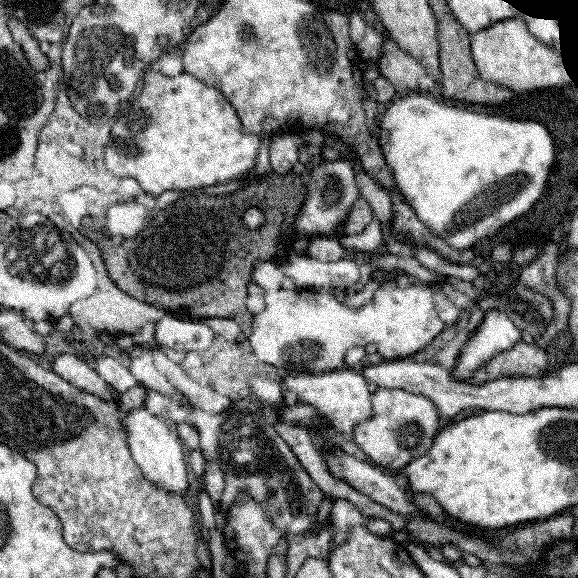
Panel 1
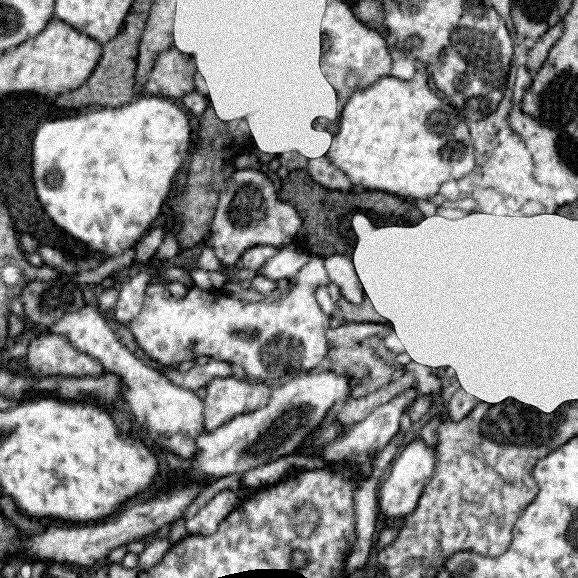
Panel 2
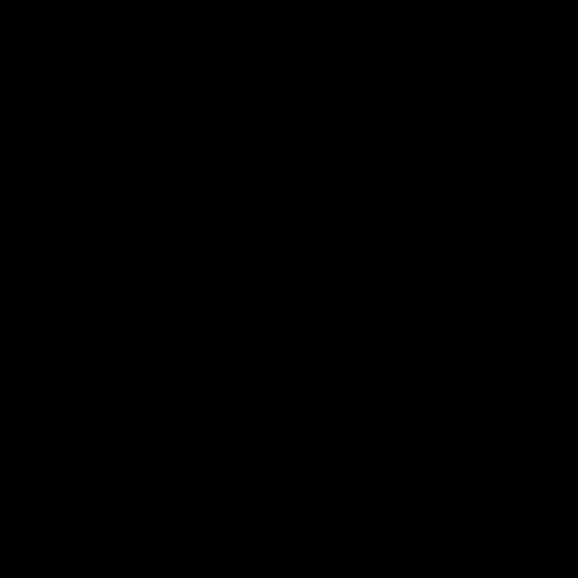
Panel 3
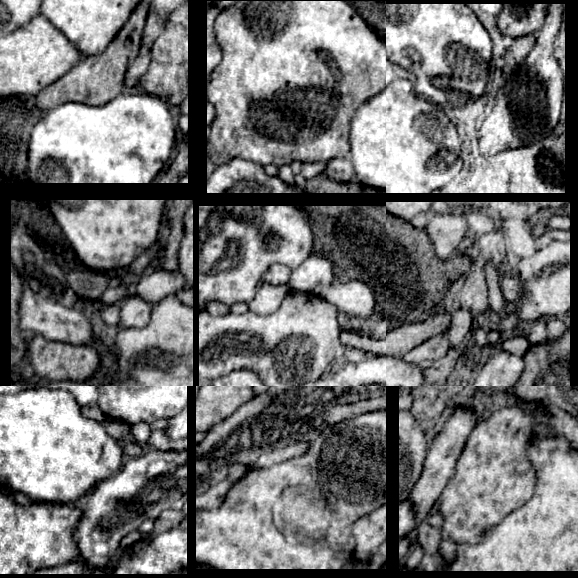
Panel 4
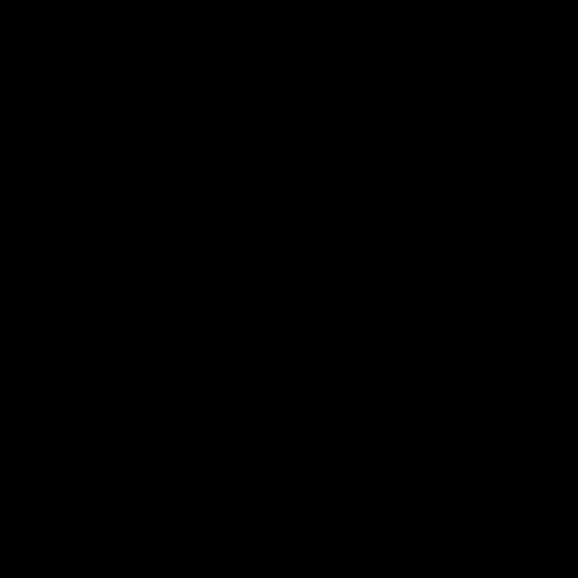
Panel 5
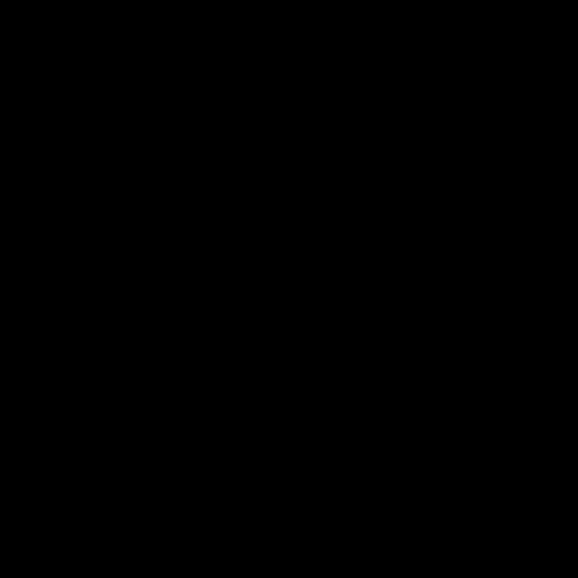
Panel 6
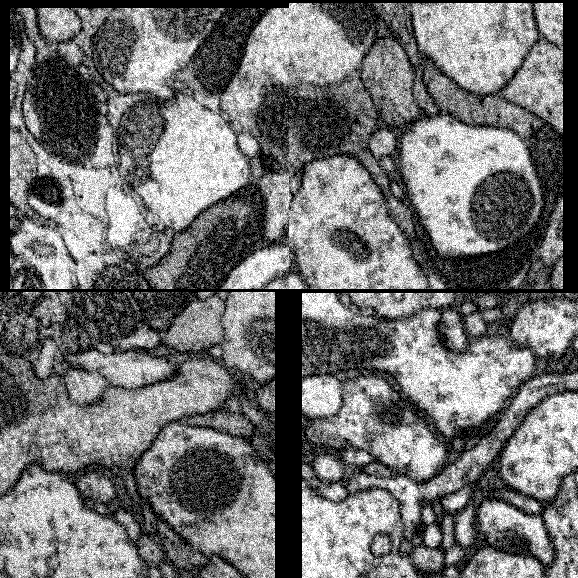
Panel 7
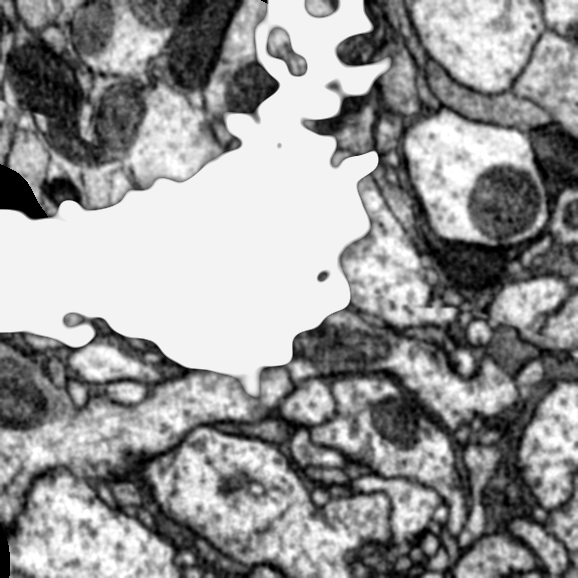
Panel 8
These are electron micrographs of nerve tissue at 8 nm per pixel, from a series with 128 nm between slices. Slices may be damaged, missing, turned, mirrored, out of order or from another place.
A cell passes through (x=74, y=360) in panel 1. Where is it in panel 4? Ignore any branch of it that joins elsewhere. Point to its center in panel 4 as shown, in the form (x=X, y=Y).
(x=445, y=448)

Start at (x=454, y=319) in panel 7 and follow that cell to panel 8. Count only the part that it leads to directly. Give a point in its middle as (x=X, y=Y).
(x=463, y=363)

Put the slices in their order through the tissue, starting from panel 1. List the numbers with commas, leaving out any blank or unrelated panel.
1, 2, 4, 7, 8

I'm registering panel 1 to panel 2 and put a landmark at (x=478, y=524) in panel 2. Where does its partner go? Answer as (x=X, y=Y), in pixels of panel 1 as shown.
(x=99, y=524)

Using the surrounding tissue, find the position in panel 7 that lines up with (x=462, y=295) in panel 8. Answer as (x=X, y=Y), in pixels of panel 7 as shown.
(x=488, y=305)

